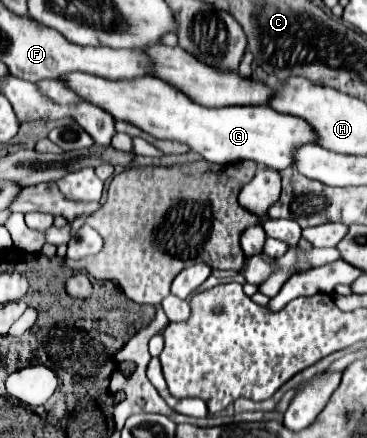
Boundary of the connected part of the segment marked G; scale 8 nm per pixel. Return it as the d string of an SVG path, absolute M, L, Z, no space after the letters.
M74 71L70 75L60 77L72 91L82 99L96 107L102 107L116 121L126 121L136 125L138 129L150 133L156 139L172 139L190 145L192 151L202 155L210 163L226 165L236 159L250 159L258 165L266 165L270 169L282 171L292 165L292 151L300 145L314 143L316 135L308 123L294 115L284 115L274 111L272 107L218 107L208 109L190 101L184 93L164 83L162 79L154 79L150 75L142 79L102 79L96 75L86 75Z

